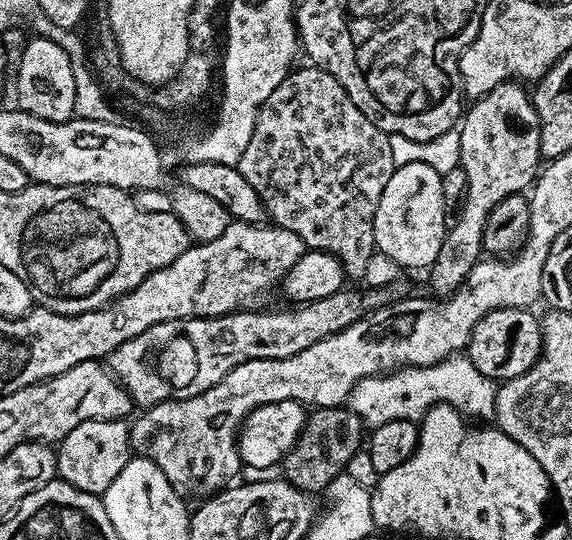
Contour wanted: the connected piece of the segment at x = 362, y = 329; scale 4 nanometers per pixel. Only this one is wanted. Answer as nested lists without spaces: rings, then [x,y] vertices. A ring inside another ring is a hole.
[[[464,287],[464,315],[460,315],[460,295],[454,291],[447,302],[440,301],[437,307],[428,307],[424,299],[412,298],[405,297],[395,304],[398,314],[416,315],[412,319],[416,328],[409,335],[380,335],[375,339],[367,318],[361,317],[354,325],[310,345],[310,349],[294,353],[294,357],[246,361],[228,371],[206,393],[189,399],[168,399],[141,410],[140,416],[137,414],[131,420],[128,432],[133,452],[152,461],[166,475],[174,493],[181,497],[204,501],[223,491],[227,479],[241,466],[239,450],[228,438],[231,435],[233,438],[234,429],[239,428],[254,408],[287,399],[312,409],[343,407],[358,380],[384,373],[384,363],[425,367],[448,358],[444,351],[464,339],[464,331],[470,331],[468,315],[476,315],[476,311],[468,311],[468,287]],[[444,319],[448,319],[448,331],[432,331]]]

